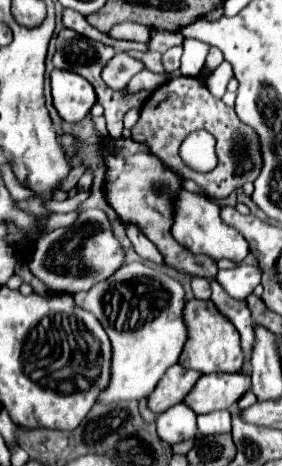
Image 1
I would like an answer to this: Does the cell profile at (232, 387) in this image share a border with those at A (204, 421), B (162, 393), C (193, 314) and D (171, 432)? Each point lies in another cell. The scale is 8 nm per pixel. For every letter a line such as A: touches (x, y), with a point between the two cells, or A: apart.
A: touches (214, 411)
B: touches (191, 389)
C: touches (220, 372)
D: touches (189, 407)

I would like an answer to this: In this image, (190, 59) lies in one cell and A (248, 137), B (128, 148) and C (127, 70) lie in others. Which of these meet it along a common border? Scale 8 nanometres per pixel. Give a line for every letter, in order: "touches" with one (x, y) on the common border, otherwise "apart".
A: touches (189, 76)
B: apart
C: apart

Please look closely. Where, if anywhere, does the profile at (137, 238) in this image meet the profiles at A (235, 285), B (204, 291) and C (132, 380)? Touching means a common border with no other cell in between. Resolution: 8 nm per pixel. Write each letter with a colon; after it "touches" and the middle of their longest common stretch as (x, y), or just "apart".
A: apart
B: apart
C: touches (151, 264)

